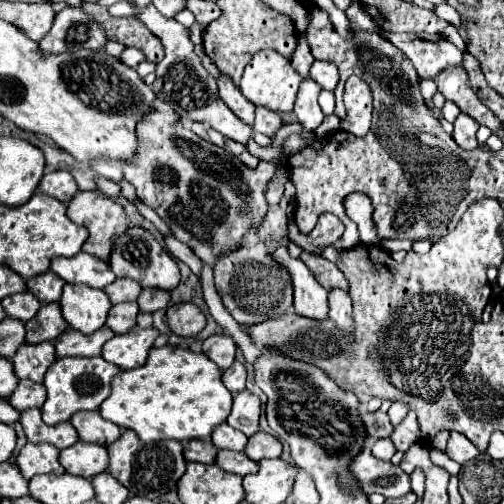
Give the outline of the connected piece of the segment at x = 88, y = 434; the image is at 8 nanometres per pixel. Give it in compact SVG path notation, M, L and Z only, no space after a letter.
M75 412L69 420L79 438L85 442L95 442L101 446L109 446L111 442L115 442L121 436L121 428L115 426L113 422L101 418L101 414L95 412Z

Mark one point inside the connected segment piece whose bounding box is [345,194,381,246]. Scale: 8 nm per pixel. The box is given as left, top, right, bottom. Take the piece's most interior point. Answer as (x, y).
(358, 206)

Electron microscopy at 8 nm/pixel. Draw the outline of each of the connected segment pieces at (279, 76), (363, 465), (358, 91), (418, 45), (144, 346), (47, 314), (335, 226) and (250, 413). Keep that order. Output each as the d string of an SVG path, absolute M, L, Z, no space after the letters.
M259 50L245 66L239 88L255 106L265 106L273 112L291 112L301 80L303 76L291 66L287 58L283 58L283 54L277 54L275 50Z
M365 446L365 450L353 460L353 474L363 486L365 494L383 494L387 498L399 498L411 492L409 474L405 474L399 466L389 460L375 458Z
M351 76L345 82L345 108L347 120L341 122L341 128L355 136L365 136L371 128L373 98L367 82L359 76Z
M383 32L383 36L413 62L417 74L425 80L433 80L435 74L439 74L447 66L461 66L463 62L463 54L457 50L457 46L453 46L445 38L431 42L413 38L413 34Z
M135 326L127 334L113 336L105 346L103 346L103 358L107 362L117 364L121 370L131 370L137 366L143 366L147 360L147 354L159 336L157 328L141 328Z
M51 302L39 308L39 312L35 314L35 318L31 318L25 324L27 330L27 342L29 344L39 344L45 340L55 340L59 334L63 334L67 330L67 320L61 314L61 306L59 302Z
M321 214L315 228L309 234L303 234L293 220L289 220L289 238L303 250L315 250L333 246L341 238L341 220L335 214Z
M243 390L233 398L233 410L227 418L227 424L235 430L241 430L247 436L253 436L259 432L259 414L261 414L261 402L255 394Z

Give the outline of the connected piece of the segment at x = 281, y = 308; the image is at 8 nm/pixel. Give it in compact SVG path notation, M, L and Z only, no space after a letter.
M257 228L249 230L239 250L221 256L215 264L215 288L223 298L225 308L239 324L253 324L267 320L269 314L287 312L293 306L291 278L265 250L257 236Z

